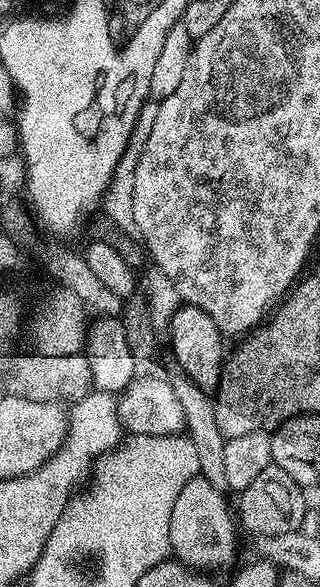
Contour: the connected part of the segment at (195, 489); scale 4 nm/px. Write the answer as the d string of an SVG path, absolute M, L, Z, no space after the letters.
M194 477L181 487L181 495L177 495L173 503L173 515L169 515L169 543L174 560L182 561L192 571L211 571L207 569L223 569L235 561L235 529L237 521L233 509L227 506L224 490L213 487L209 479Z

